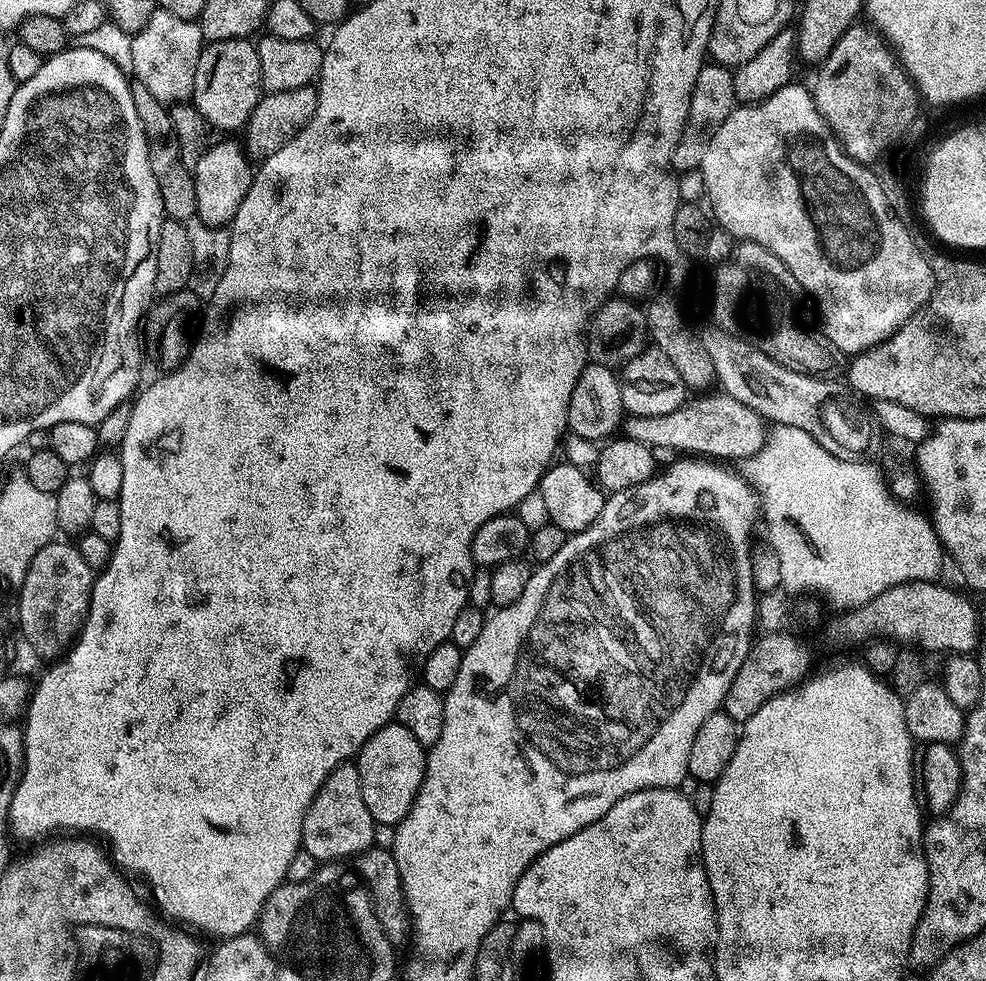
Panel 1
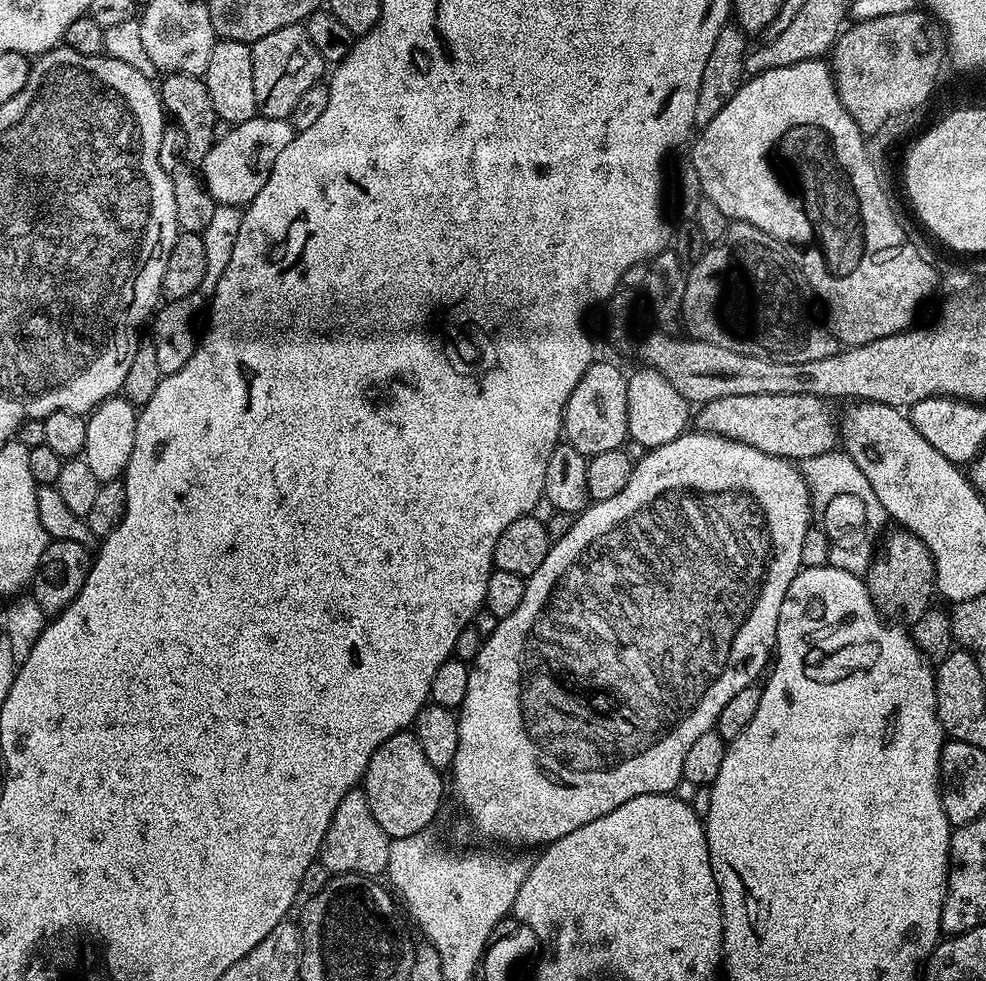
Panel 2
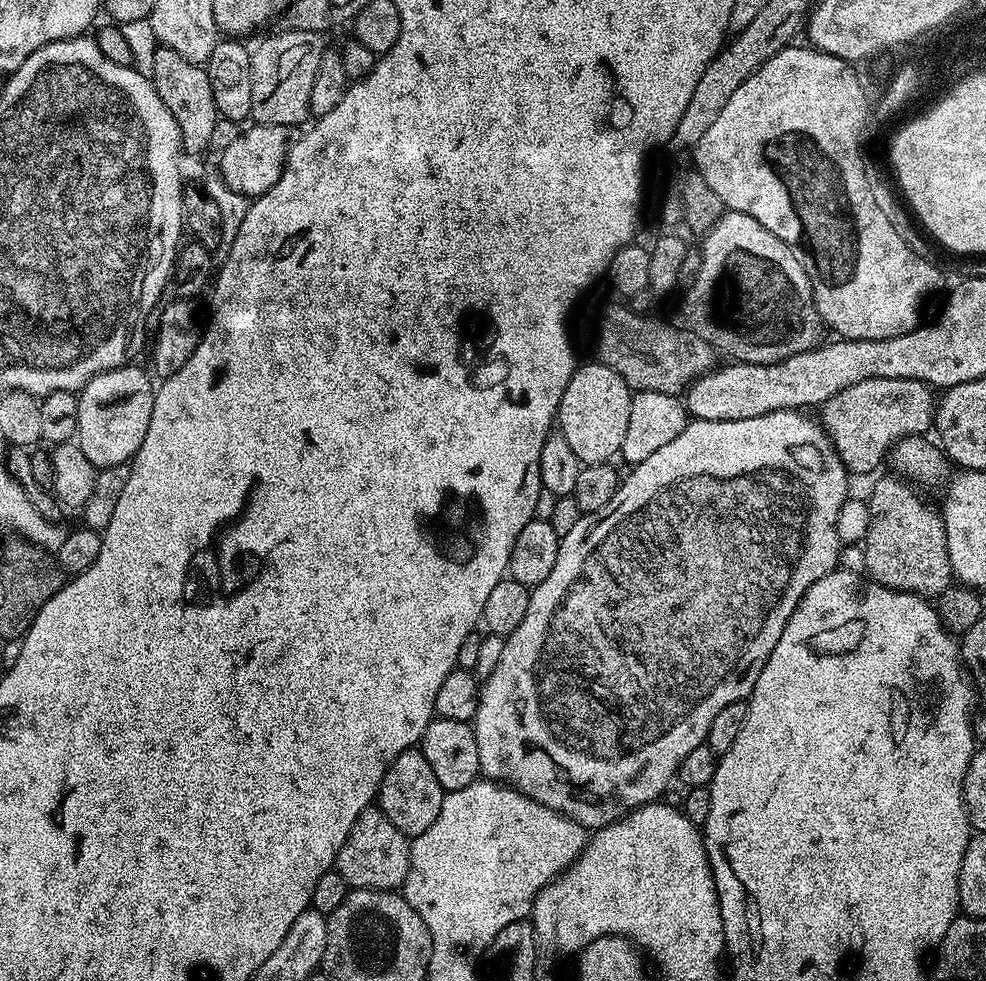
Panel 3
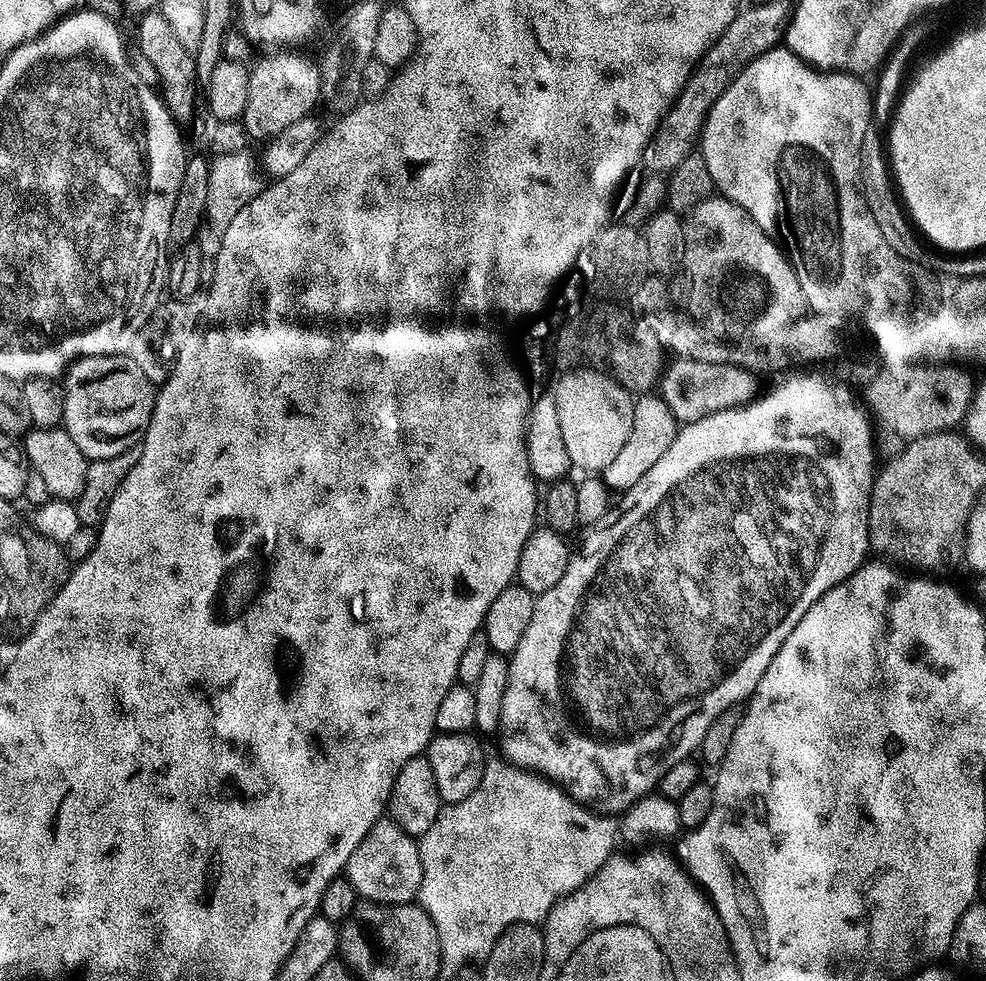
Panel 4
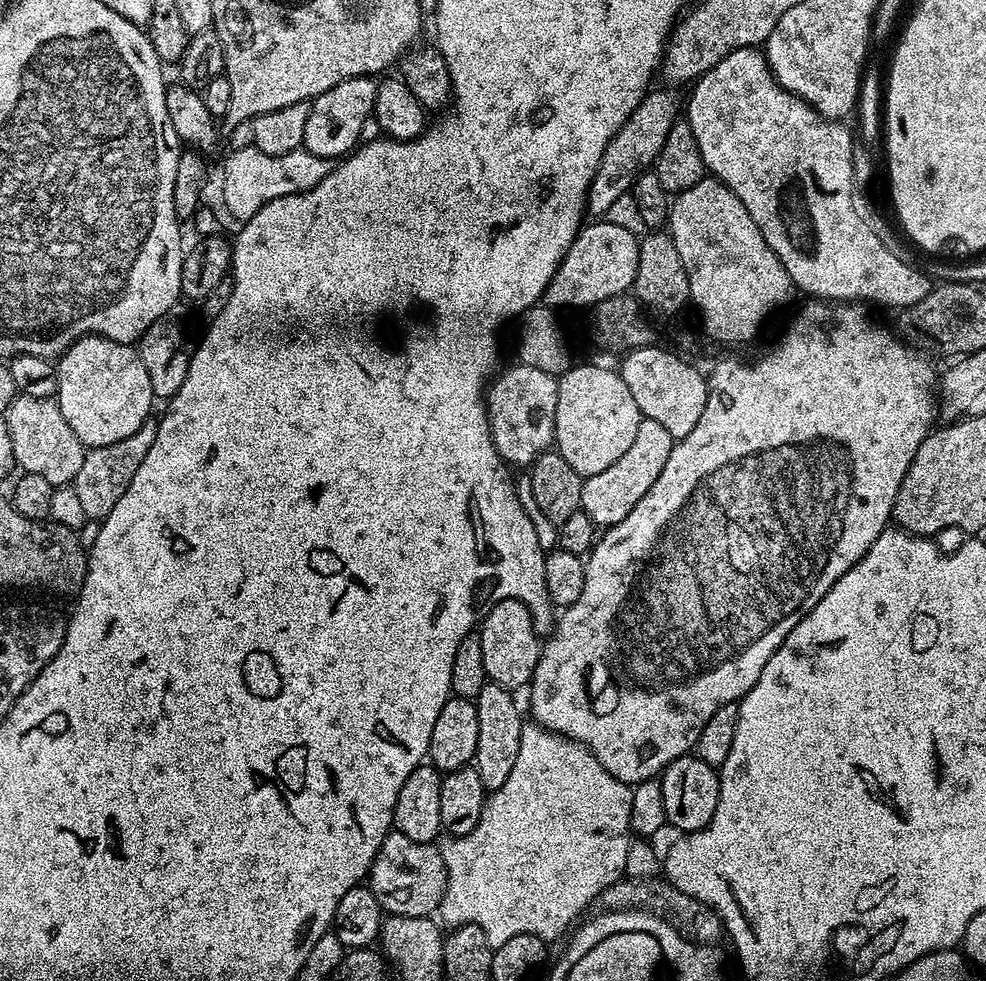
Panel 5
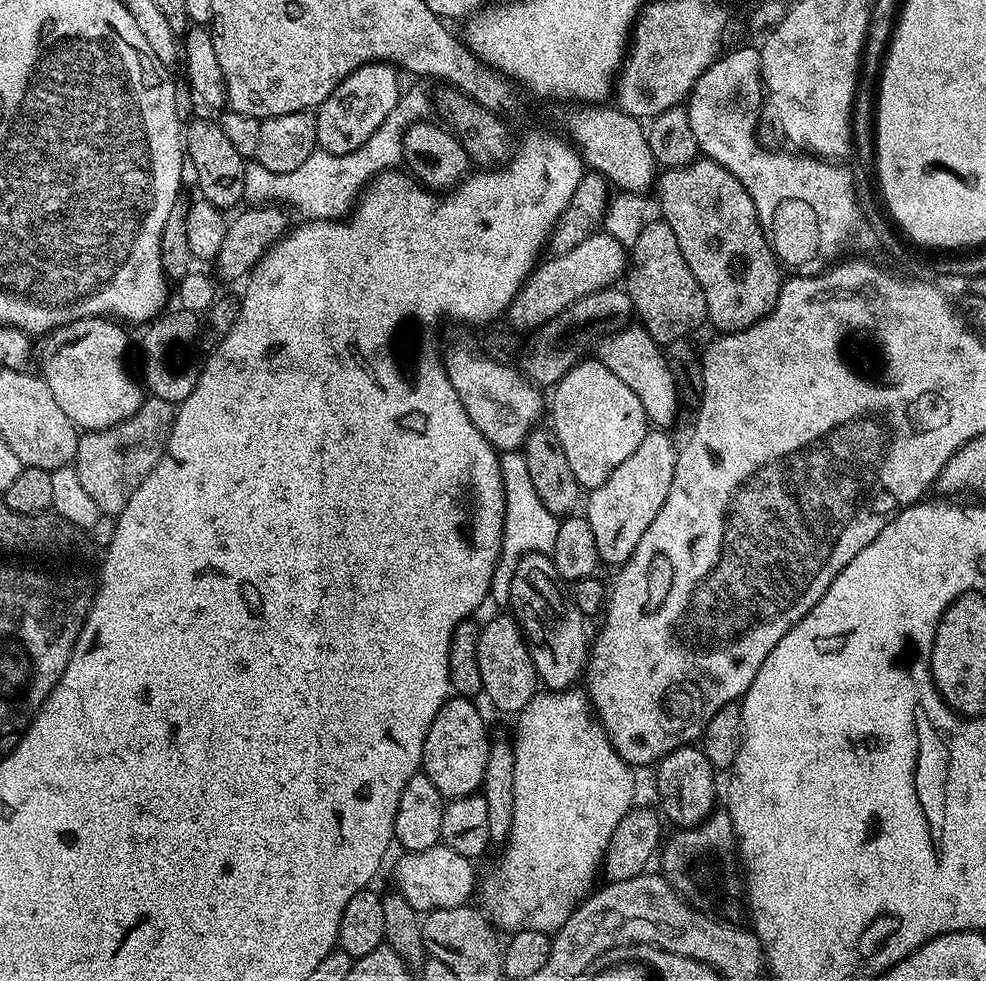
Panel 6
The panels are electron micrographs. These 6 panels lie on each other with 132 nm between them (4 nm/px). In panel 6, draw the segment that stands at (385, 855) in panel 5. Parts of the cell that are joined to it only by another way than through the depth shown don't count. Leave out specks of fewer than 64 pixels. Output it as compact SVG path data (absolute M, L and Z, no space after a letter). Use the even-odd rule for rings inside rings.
M442 842L430 850L404 852L396 864L395 891L404 896L420 914L427 914L439 908L463 908L469 903L476 888L476 872L469 857L450 850Z

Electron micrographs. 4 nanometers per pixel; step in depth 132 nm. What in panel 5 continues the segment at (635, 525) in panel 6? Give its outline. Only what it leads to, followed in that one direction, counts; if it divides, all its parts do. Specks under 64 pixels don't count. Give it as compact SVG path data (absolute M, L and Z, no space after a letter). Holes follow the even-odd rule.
M641 419L638 434L634 434L634 442L614 462L614 466L606 466L602 474L594 474L584 481L581 509L592 519L592 523L607 530L614 524L622 522L642 502L642 498L658 482L658 474L662 474L662 466L666 466L666 458L670 458L673 446L670 430L656 420Z

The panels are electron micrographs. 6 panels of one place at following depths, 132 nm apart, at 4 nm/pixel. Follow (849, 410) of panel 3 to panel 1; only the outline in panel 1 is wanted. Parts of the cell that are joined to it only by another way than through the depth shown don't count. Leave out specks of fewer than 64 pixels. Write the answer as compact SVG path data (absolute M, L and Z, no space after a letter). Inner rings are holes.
M700 394L697 400L689 399L683 406L681 406L678 410L670 410L670 414L662 414L661 416L637 416L635 418L629 419L627 421L628 424L628 432L626 432L627 439L637 440L638 442L642 442L648 448L653 450L659 450L659 448L673 448L676 451L676 454L691 454L696 458L715 458L720 462L732 462L728 460L737 460L737 462L743 462L754 454L758 454L760 450L762 450L765 441L766 441L766 421L763 417L761 417L754 410L750 409L748 406L743 405L742 402L735 401L734 398L727 396L725 394L717 394L718 396L704 396L708 394Z

